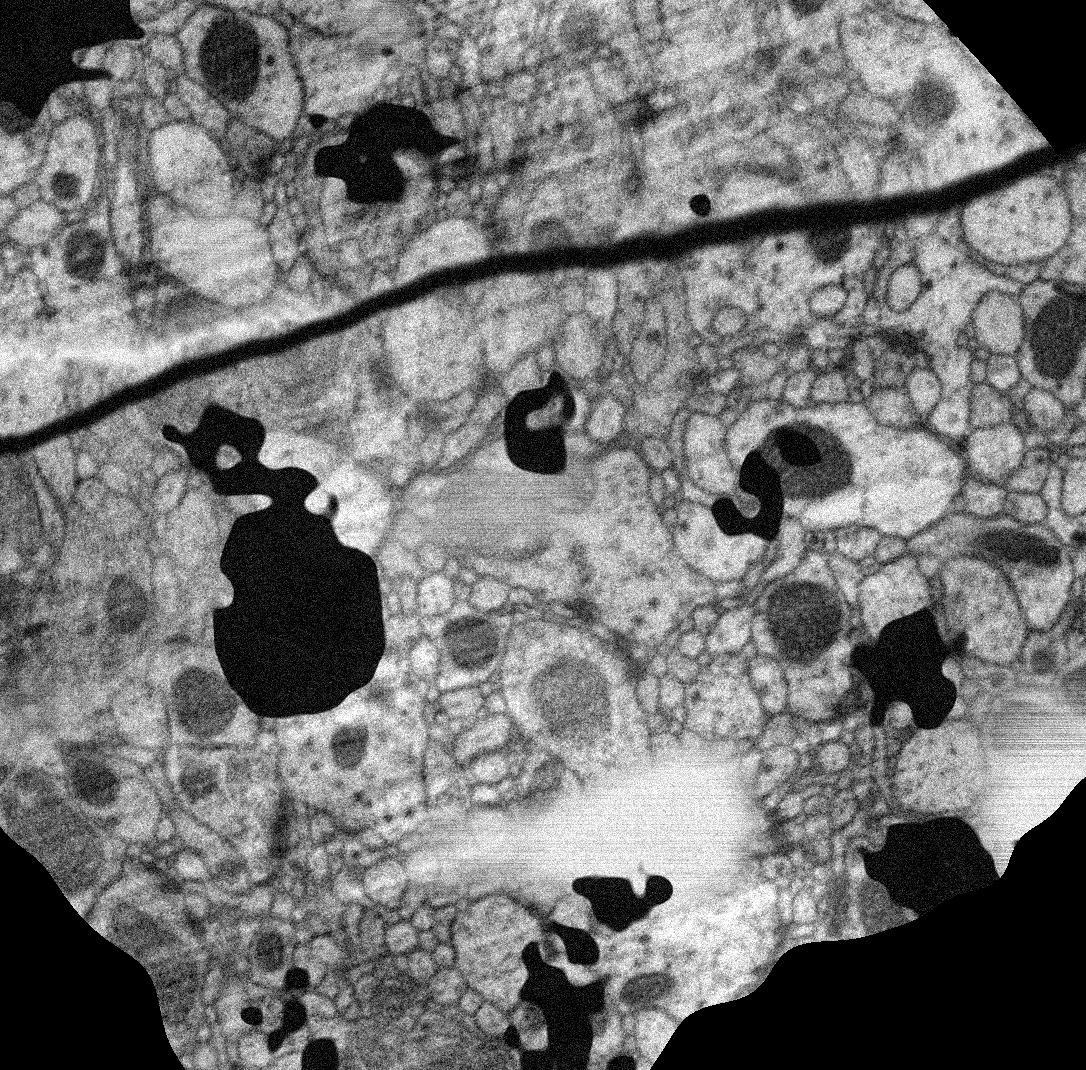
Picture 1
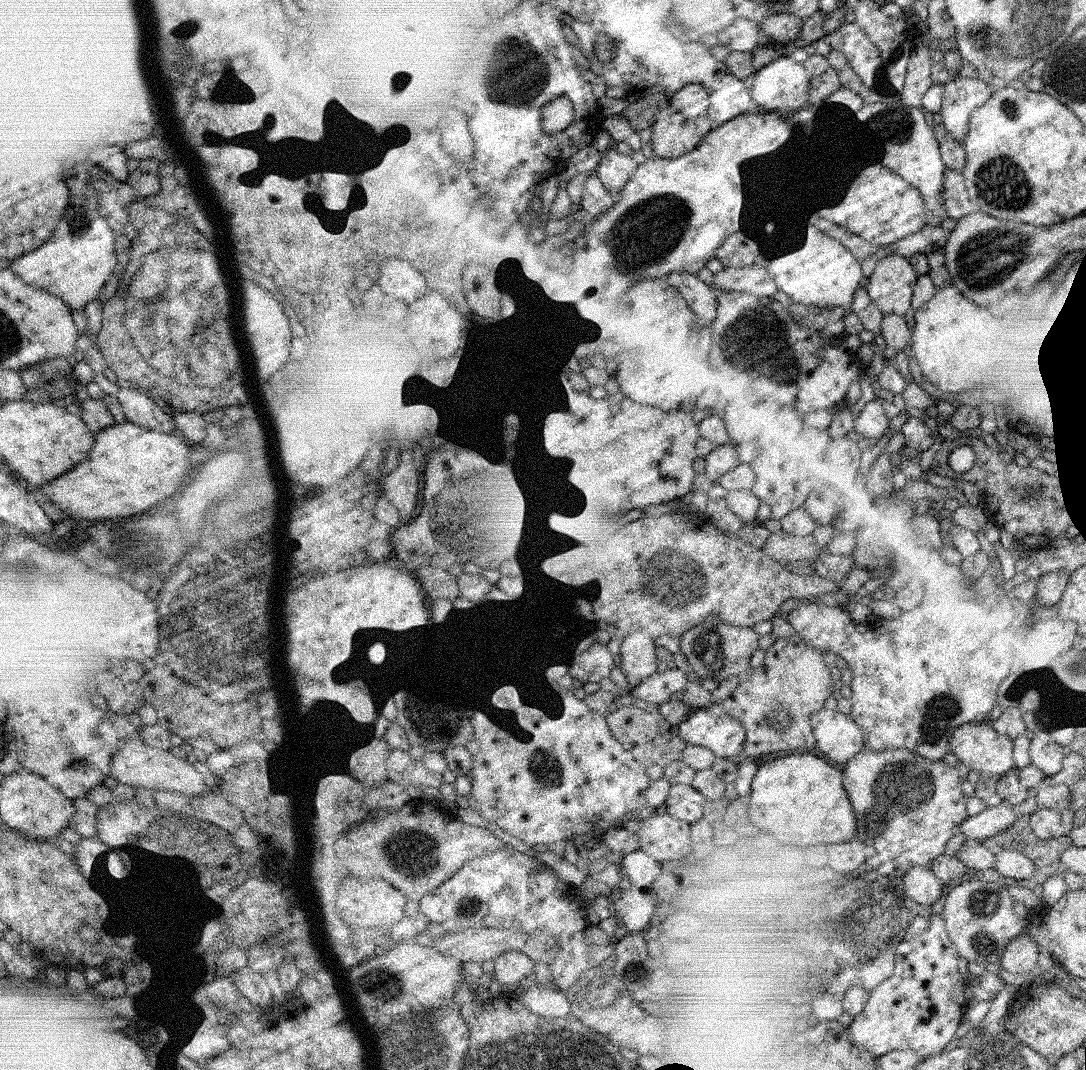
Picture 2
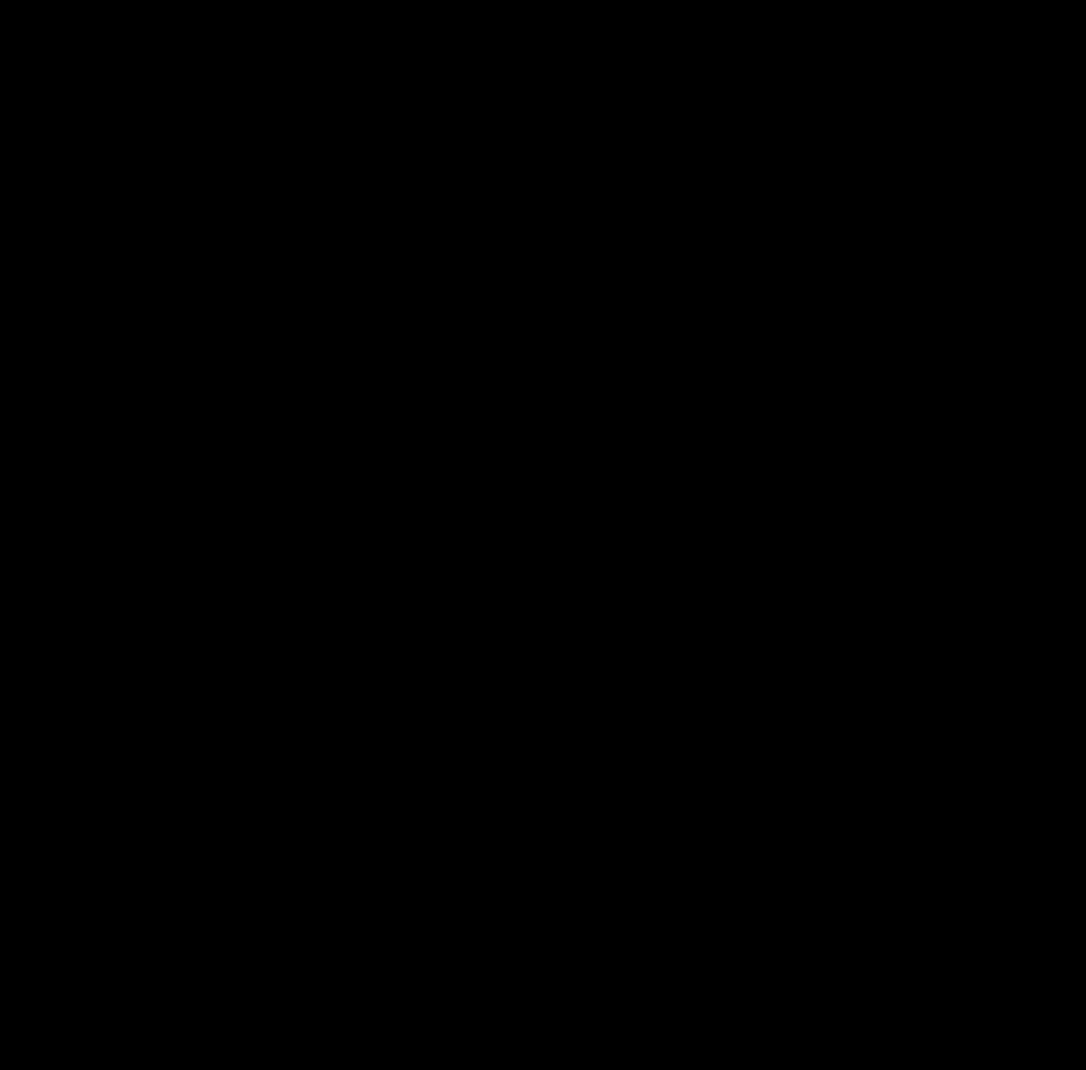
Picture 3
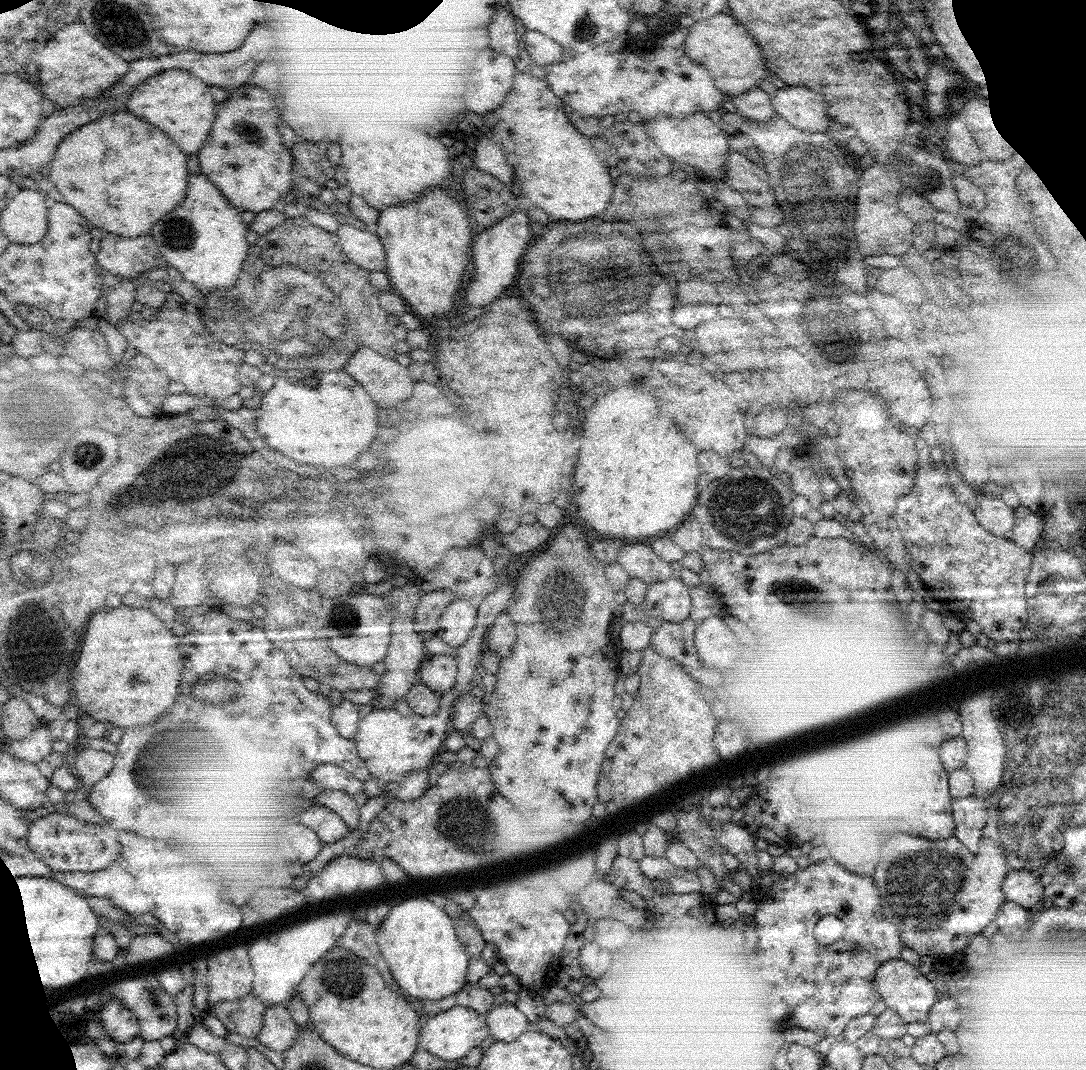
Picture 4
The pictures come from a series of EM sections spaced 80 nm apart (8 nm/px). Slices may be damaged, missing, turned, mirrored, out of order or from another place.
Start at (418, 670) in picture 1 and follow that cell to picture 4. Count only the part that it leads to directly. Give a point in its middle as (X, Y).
(716, 646)

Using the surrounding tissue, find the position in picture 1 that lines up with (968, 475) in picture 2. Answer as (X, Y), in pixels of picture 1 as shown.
(854, 869)

